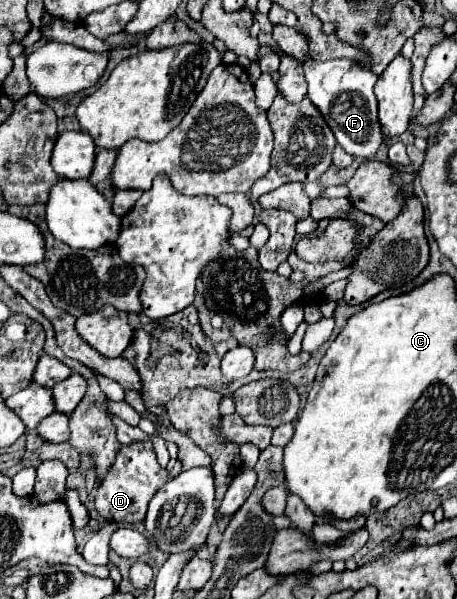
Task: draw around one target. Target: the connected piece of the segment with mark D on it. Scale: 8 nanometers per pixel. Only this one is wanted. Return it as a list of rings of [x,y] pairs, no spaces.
[[[141,440],[141,442],[121,446],[115,456],[115,464],[109,468],[109,472],[105,474],[105,478],[97,488],[95,508],[109,522],[129,524],[129,526],[139,524],[145,520],[149,500],[167,480],[169,480],[169,474],[165,468],[159,466],[151,440]]]

